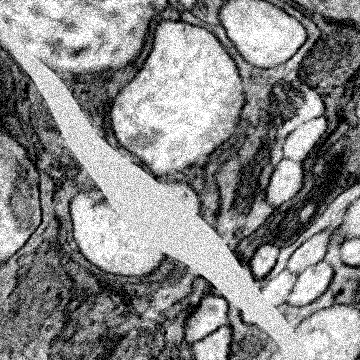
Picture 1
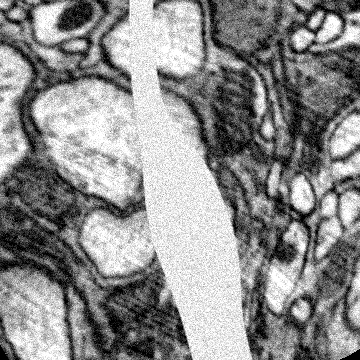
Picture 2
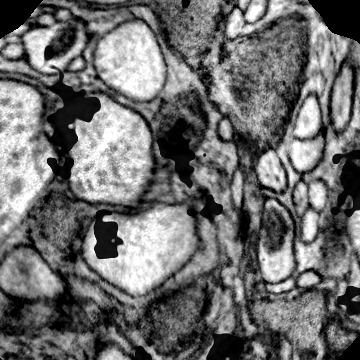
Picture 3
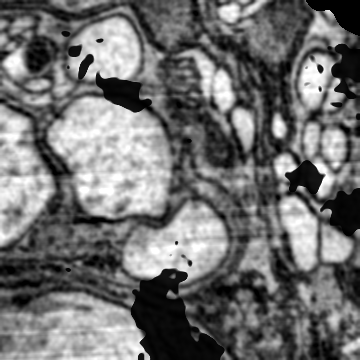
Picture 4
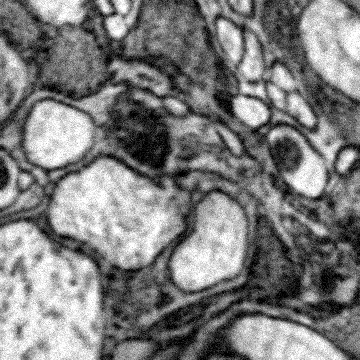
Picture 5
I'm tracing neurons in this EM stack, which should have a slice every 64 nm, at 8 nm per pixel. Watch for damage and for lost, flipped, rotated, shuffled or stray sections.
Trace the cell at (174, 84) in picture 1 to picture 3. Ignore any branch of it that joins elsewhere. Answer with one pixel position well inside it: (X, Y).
(109, 163)

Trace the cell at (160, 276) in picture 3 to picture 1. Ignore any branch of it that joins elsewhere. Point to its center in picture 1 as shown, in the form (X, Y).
(121, 245)

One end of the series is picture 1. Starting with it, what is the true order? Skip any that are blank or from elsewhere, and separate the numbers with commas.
1, 4, 2, 5, 3

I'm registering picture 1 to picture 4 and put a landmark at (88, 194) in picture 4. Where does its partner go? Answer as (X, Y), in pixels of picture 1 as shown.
(128, 103)

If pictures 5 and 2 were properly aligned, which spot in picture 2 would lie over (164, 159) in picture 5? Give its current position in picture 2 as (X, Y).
(228, 155)

